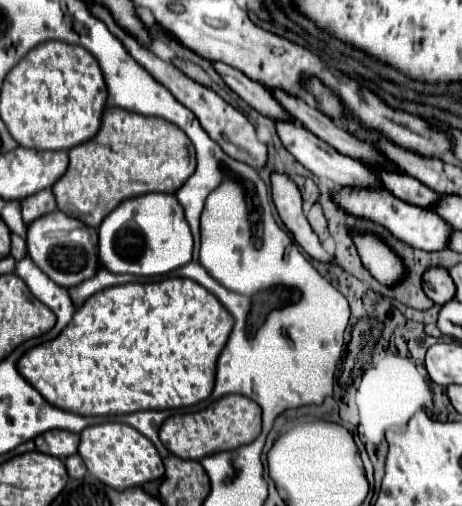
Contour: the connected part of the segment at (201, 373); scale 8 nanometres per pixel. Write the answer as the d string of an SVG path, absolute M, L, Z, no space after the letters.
M169 277L147 285L117 285L87 299L57 339L27 351L17 367L51 405L77 415L125 415L145 409L189 407L211 395L217 357L233 323L231 313L191 279Z

